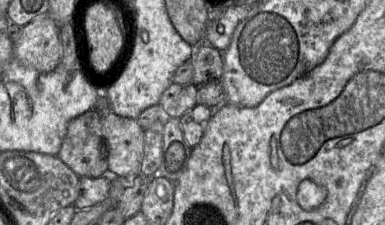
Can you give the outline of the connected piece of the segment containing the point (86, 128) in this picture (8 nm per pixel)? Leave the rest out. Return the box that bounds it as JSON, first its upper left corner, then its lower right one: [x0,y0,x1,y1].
[57,109,108,178]

